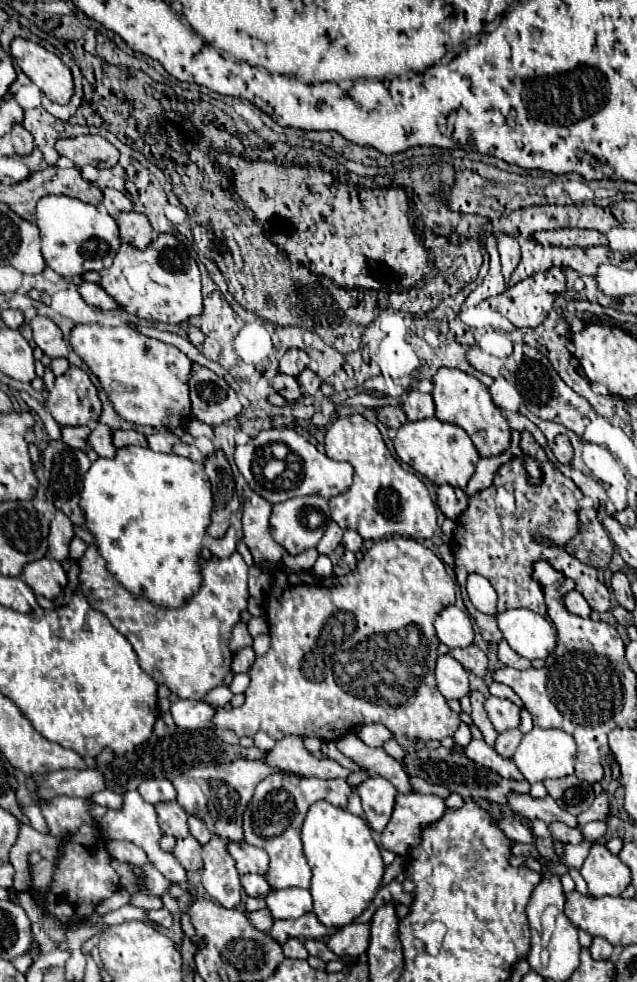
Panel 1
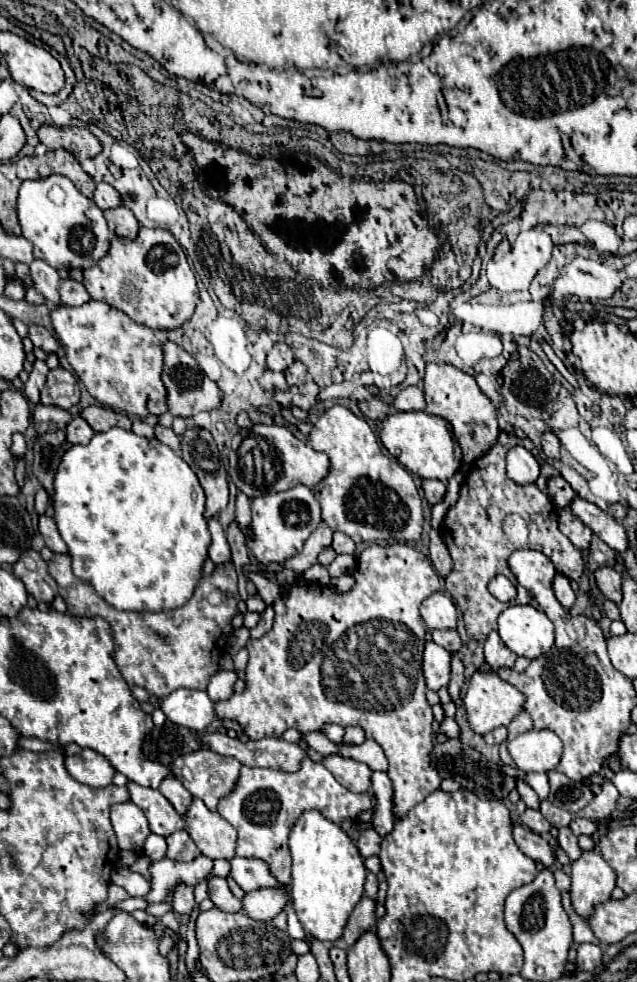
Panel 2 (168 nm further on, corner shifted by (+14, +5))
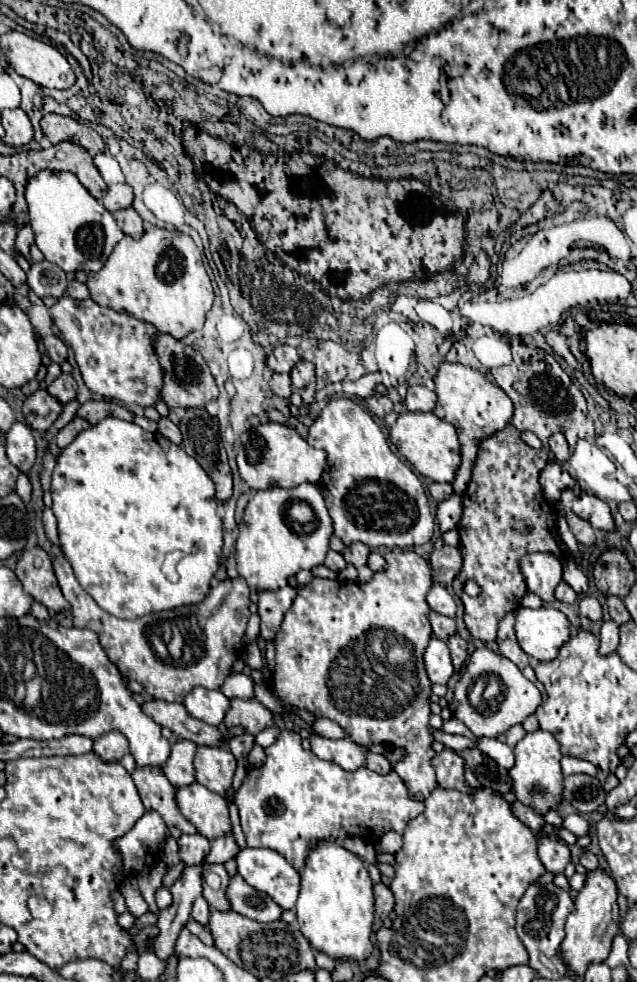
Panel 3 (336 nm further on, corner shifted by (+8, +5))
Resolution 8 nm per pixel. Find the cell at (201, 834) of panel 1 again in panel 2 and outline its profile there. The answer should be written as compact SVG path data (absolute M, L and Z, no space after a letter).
M168 776L162 784L160 784L160 792L166 796L166 800L174 806L174 810L180 816L186 816L186 808L190 808L190 792L172 776Z

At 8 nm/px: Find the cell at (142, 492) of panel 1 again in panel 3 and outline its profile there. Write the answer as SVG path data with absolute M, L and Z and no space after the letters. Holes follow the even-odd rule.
M108 416L104 418L102 422L90 426L88 430L80 432L80 436L76 436L76 440L72 440L58 456L58 462L56 462L56 468L52 472L52 510L54 510L54 516L56 516L56 522L58 522L58 536L60 536L60 548L62 552L66 554L68 562L72 564L72 570L76 574L76 580L80 582L80 586L96 600L96 604L100 608L104 608L106 612L118 616L118 618L140 618L140 616L146 616L146 614L152 614L152 612L162 612L162 610L172 610L172 608L178 608L178 606L186 606L186 604L198 604L204 600L204 596L208 594L208 588L210 588L210 576L218 570L220 566L220 556L222 556L222 520L220 516L216 514L216 496L214 496L214 484L212 484L212 478L204 472L204 468L200 468L200 464L188 456L184 452L182 446L176 446L172 444L168 438L160 436L160 432L146 432L142 430L138 424L134 422L124 422L120 418L114 418L114 416ZM174 550L182 550L186 554L210 554L210 558L198 558L200 566L200 574L206 578L206 580L196 580L196 582L170 582L164 572L160 570L162 562L164 562L164 556L168 552L174 552Z

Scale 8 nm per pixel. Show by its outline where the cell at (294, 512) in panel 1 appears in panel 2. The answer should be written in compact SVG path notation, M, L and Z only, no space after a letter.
M296 486L284 492L266 494L252 500L252 532L254 538L248 538L248 546L258 562L270 564L270 562L282 562L296 552L302 550L308 536L314 532L314 528L320 522L320 504L314 496L314 492L306 486Z

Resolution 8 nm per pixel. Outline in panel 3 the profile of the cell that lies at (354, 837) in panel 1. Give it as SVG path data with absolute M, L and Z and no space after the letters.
M332 840L318 842L308 860L306 868L302 872L302 888L296 902L296 916L300 924L300 932L310 942L310 946L332 960L344 960L344 962L362 962L372 954L372 924L374 924L374 892L372 892L372 880L368 876L368 870L364 862L342 848L340 844Z

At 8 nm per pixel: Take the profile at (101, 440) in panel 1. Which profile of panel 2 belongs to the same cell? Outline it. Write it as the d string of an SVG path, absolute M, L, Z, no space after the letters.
M76 416L66 428L66 438L70 444L88 444L92 436L94 436L94 430L80 416Z

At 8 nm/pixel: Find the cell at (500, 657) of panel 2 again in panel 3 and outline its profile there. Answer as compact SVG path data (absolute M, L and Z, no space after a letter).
M508 612L498 626L498 652L506 658L510 658L520 670L524 670L530 664L530 656L520 648L518 640L516 640L516 632L514 632L514 618L516 612Z

